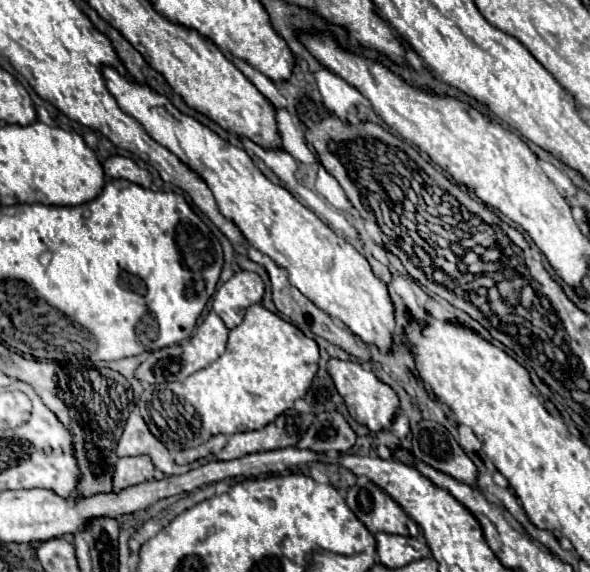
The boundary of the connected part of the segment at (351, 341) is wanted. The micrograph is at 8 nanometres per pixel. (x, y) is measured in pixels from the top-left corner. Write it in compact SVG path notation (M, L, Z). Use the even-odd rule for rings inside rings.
M250 246L250 248L248 248L248 258L254 260L254 262L258 262L258 264L262 264L262 266L268 270L268 276L270 276L270 282L272 282L272 298L274 298L274 304L276 304L278 312L282 312L294 326L298 326L300 330L310 330L312 334L330 340L332 344L344 348L346 352L350 352L350 354L354 354L354 356L358 356L358 358L368 358L368 350L364 348L364 344L356 342L354 334L352 334L348 328L344 328L340 322L336 322L336 320L330 318L326 312L322 312L320 308L316 308L298 288L294 288L294 286L288 282L288 278L286 278L286 274L282 272L282 268L278 268L268 256L264 256L262 252L258 252L256 248Z

